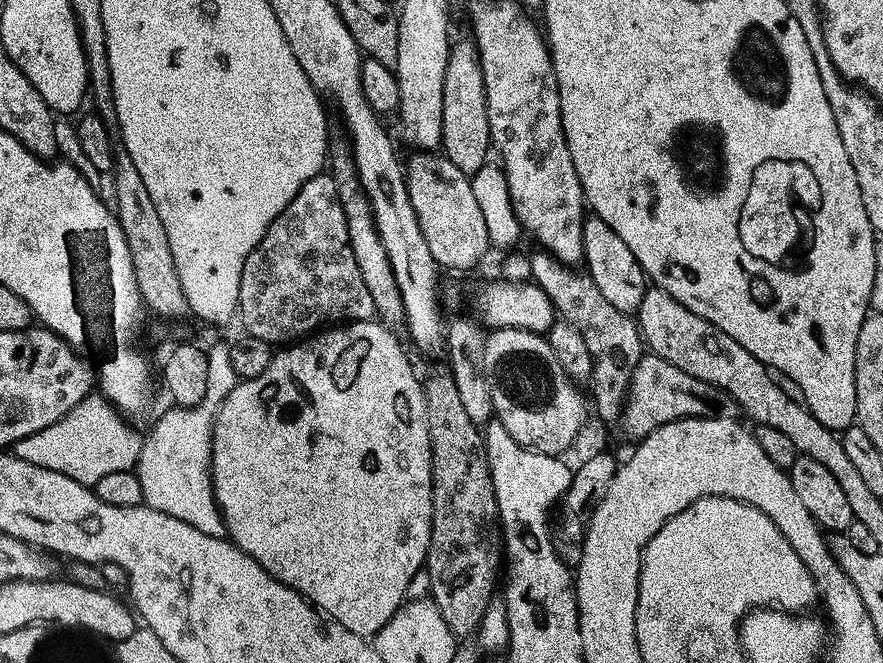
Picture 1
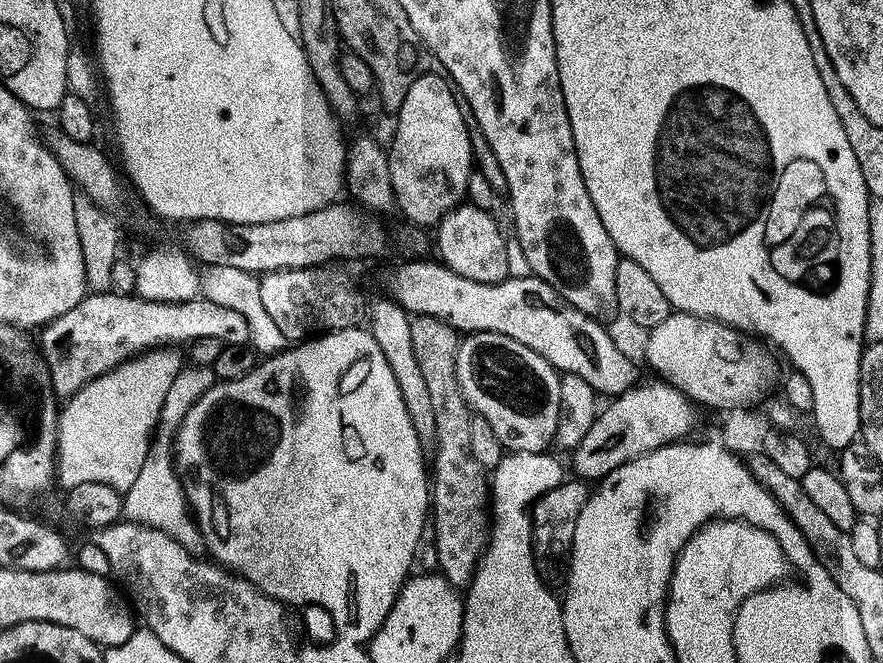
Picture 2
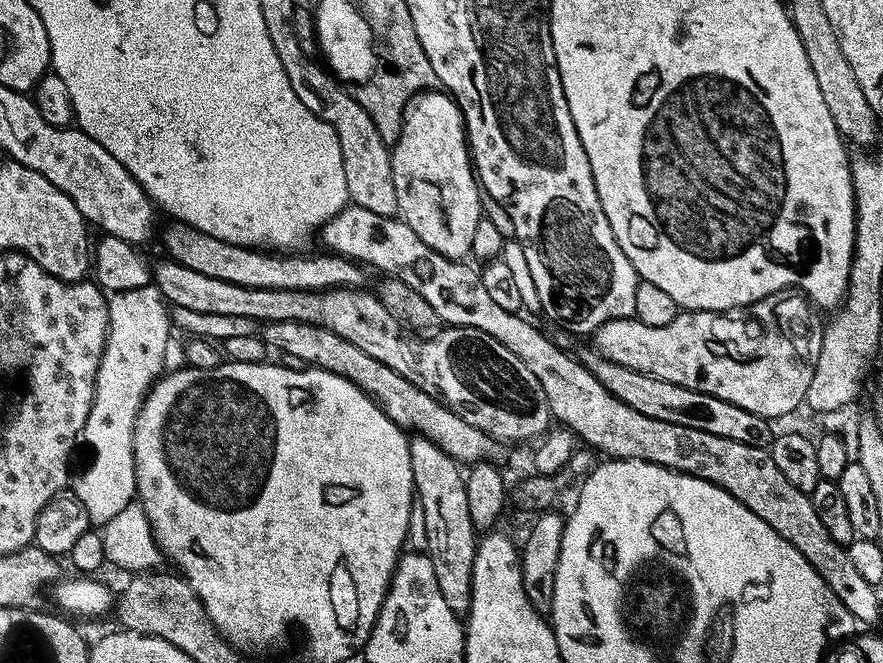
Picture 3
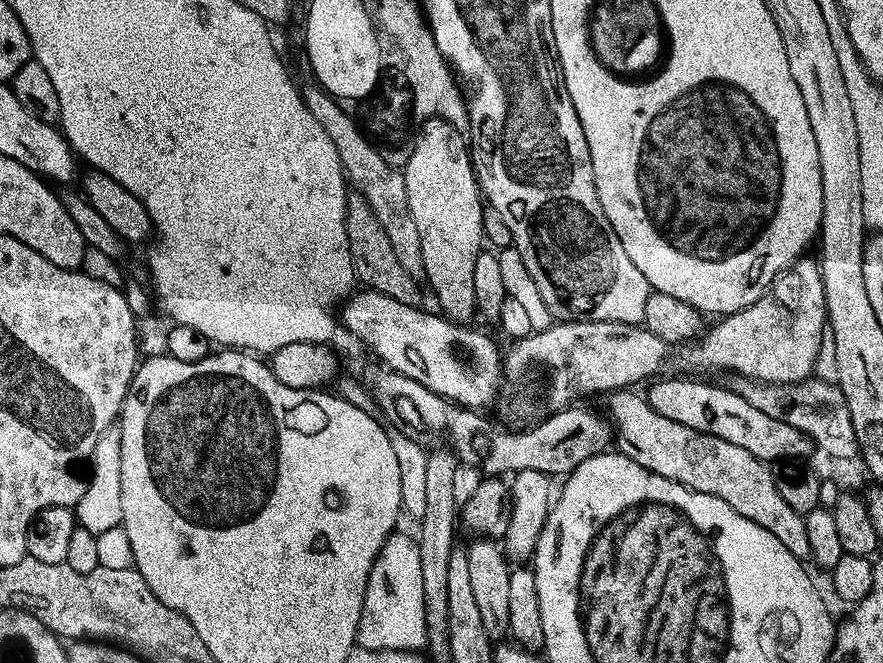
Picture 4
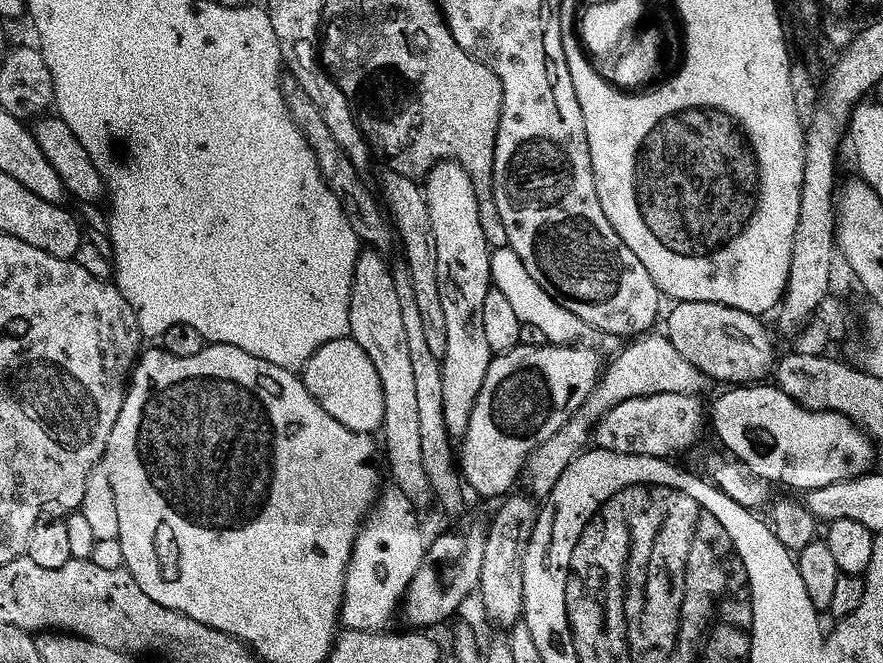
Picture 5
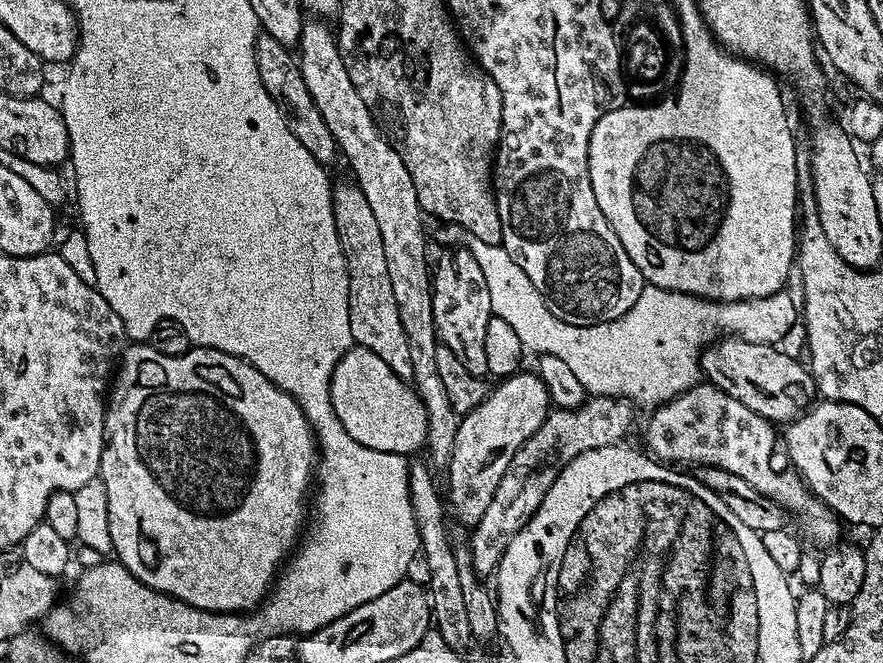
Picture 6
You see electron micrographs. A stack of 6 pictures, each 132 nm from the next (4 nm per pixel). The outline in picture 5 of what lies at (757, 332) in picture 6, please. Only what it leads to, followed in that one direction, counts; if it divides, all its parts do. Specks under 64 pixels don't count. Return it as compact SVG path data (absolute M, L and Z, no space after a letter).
M505 246L495 249L491 253L490 280L495 291L500 292L502 298L506 298L506 302L510 302L510 310L514 310L521 325L528 327L529 324L530 327L537 328L544 335L541 337L547 343L572 346L583 341L580 339L583 338L584 331L586 331L584 320L570 314L570 310L566 310L566 306L562 306L553 296L546 294L546 290L542 290L542 286L538 286L538 282L534 282L534 278L530 278L526 266L511 248Z

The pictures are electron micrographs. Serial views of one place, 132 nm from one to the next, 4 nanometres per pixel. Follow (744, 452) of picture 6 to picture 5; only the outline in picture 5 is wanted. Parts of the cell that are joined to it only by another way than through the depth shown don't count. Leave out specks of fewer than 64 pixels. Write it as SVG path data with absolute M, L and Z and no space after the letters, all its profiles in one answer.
M659 392L618 402L612 408L599 413L594 424L595 447L608 452L621 452L631 456L659 456L672 458L675 452L684 452L700 436L700 427L706 424L706 408L700 405L701 397L690 392Z

